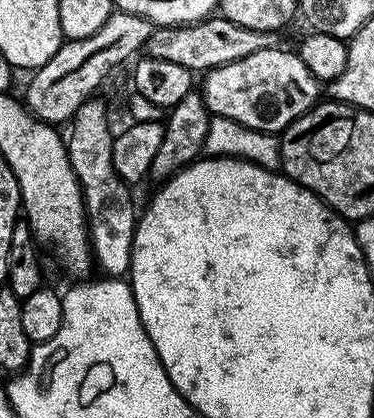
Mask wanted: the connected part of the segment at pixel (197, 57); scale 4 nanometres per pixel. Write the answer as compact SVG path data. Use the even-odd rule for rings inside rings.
M212 17L184 27L155 27L147 42L145 55L146 58L161 57L161 61L177 61L177 65L185 65L185 69L193 73L206 73L221 65L241 61L252 53L261 53L261 49L269 49L276 43L276 32L245 29L245 25L237 25L237 21Z

